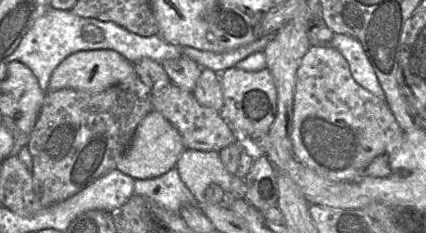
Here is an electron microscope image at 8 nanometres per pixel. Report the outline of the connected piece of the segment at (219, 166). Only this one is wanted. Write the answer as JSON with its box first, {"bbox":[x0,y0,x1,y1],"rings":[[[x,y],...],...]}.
{"bbox":[175,149,245,204],"rings":[[[186,149],[175,167],[197,204],[205,202],[205,191],[212,183],[219,185],[227,195],[245,199],[244,178],[226,170],[219,152]]]}

